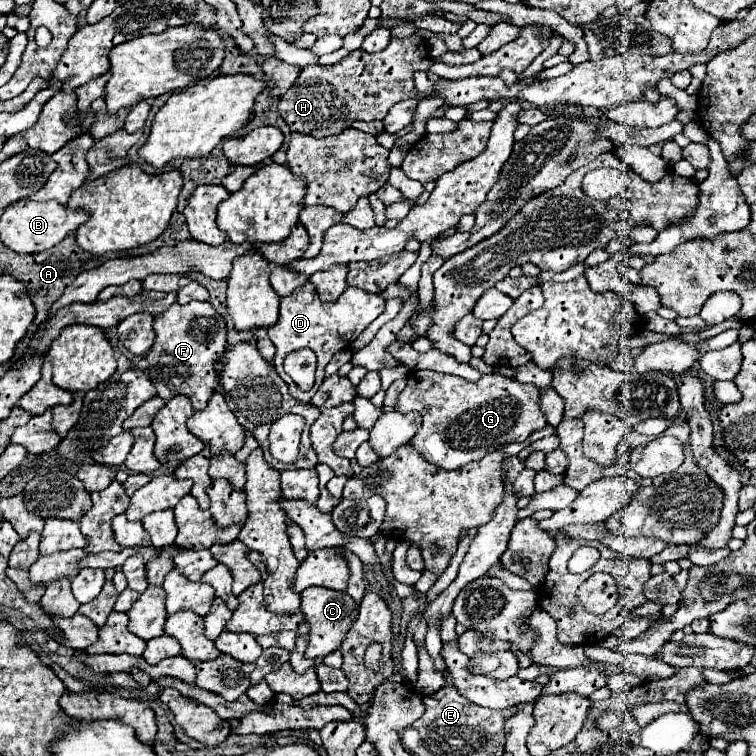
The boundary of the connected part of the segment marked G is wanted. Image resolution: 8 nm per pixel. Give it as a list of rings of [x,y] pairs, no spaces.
[[[410,371],[406,389],[400,393],[396,409],[418,411],[422,425],[412,445],[426,461],[442,469],[458,469],[482,459],[498,445],[522,443],[532,431],[546,427],[546,417],[538,405],[536,385],[506,379],[498,373],[482,375],[476,383],[436,371]]]

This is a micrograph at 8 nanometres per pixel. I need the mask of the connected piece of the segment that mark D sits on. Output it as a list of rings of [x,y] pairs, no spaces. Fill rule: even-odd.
[[[306,281],[306,285],[302,285],[302,289],[296,289],[290,297],[282,299],[280,317],[268,329],[268,335],[270,335],[270,341],[276,347],[274,367],[276,367],[278,375],[286,381],[290,393],[294,393],[296,401],[310,403],[310,399],[314,397],[314,393],[318,391],[318,387],[320,387],[320,383],[324,379],[324,369],[330,363],[332,355],[342,351],[342,349],[348,349],[352,337],[356,339],[378,315],[384,313],[384,305],[386,305],[384,297],[370,295],[370,293],[366,293],[362,289],[354,289],[354,287],[348,287],[348,291],[338,297],[338,301],[324,303],[324,301],[320,301],[320,297],[318,297],[318,293],[316,293],[316,289],[314,289],[314,285],[310,281]],[[298,349],[312,349],[316,353],[316,359],[318,359],[315,382],[310,391],[300,391],[294,385],[294,381],[284,373],[284,367],[282,367],[284,357],[288,353],[292,353],[292,351],[298,351]]]

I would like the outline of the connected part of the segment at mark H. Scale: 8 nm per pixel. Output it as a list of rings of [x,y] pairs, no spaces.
[[[418,35],[404,37],[404,39],[392,39],[390,45],[380,53],[366,53],[362,49],[352,51],[346,59],[342,59],[338,65],[324,67],[324,65],[306,65],[294,85],[280,97],[278,113],[288,123],[290,131],[306,133],[312,137],[328,137],[338,135],[352,127],[354,121],[372,121],[372,119],[384,119],[388,109],[403,99],[416,97],[414,79],[412,75],[416,71],[428,71],[434,59],[430,59],[426,41]]]

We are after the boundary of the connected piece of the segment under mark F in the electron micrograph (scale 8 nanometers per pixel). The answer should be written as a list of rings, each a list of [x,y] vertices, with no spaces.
[[[190,301],[188,305],[172,303],[166,311],[154,317],[156,341],[146,355],[148,377],[154,383],[158,397],[172,399],[174,395],[186,395],[194,409],[206,409],[216,383],[218,361],[226,351],[226,321],[210,303]]]

